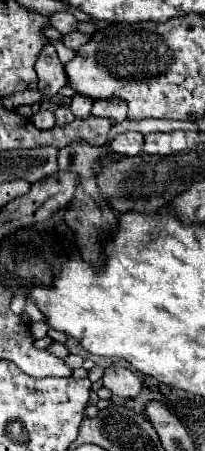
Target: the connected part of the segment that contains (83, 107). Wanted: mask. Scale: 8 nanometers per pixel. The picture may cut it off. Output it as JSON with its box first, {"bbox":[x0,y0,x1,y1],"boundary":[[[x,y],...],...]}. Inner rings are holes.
{"bbox":[71,93,93,117],"boundary":[[[79,93],[73,95],[71,99],[71,111],[75,117],[89,117],[91,115],[91,105],[93,105],[93,99],[91,97],[81,97]]]}

